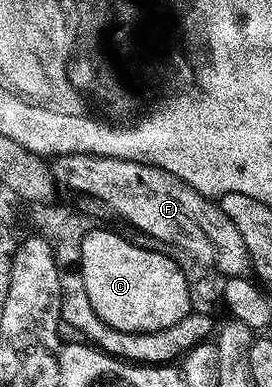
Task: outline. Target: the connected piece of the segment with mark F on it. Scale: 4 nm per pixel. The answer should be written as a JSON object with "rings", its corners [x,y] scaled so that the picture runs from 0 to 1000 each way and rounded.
{"rings":[[[202,398],[180,411],[176,426],[184,432],[184,452],[199,460],[202,473],[217,483],[246,481],[257,491],[276,491],[276,504],[320,501],[324,506],[353,506],[357,514],[382,517],[386,525],[401,525],[401,535],[412,537],[415,548],[430,553],[438,566],[463,574],[482,574],[507,594],[526,594],[537,605],[555,605],[581,625],[625,625],[640,623],[636,630],[651,643],[691,651],[721,672],[735,672],[735,682],[750,682],[765,693],[779,693],[794,703],[831,711],[835,718],[886,718],[923,695],[919,667],[901,646],[897,620],[886,618],[882,599],[871,597],[868,584],[853,571],[805,540],[798,530],[776,514],[761,512],[757,504],[721,496],[699,481],[676,475],[654,460],[636,460],[625,450],[610,450],[607,442],[588,432],[548,429],[529,421],[474,419],[456,411],[419,411],[397,403],[353,403],[349,398]]]}

